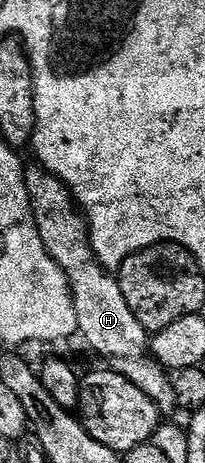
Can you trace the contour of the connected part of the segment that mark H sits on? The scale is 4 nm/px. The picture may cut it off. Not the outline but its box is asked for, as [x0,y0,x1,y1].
[25,164,178,416]

